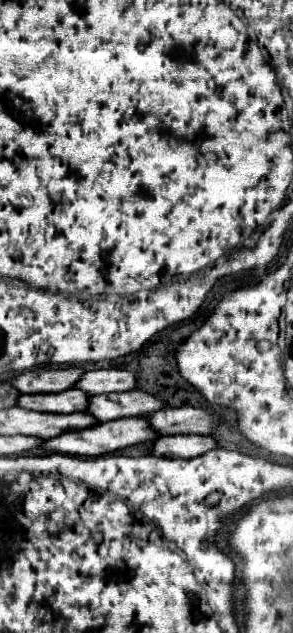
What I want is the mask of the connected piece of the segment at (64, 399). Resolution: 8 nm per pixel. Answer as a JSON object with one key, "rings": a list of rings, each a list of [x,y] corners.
{"rings":[[[68,388],[56,394],[20,394],[16,404],[20,408],[38,410],[38,412],[70,414],[70,412],[82,412],[86,406],[86,400],[88,396],[84,392],[78,392],[76,388]]]}

